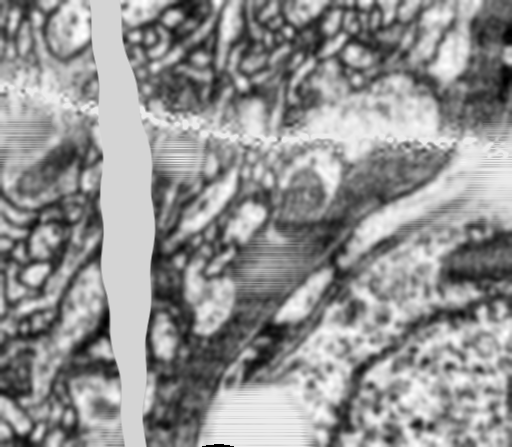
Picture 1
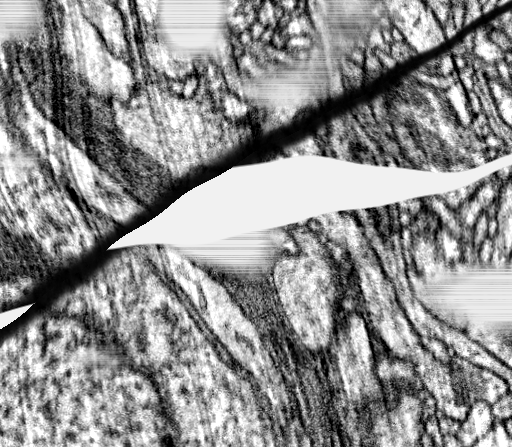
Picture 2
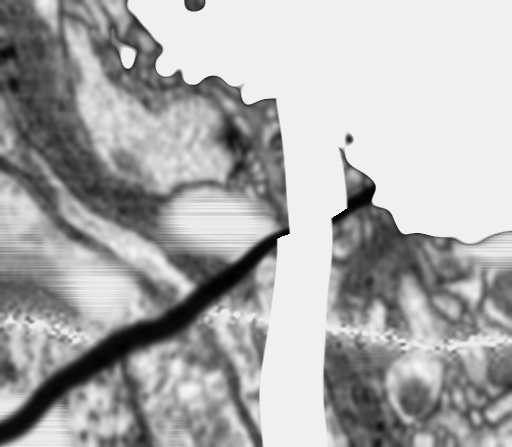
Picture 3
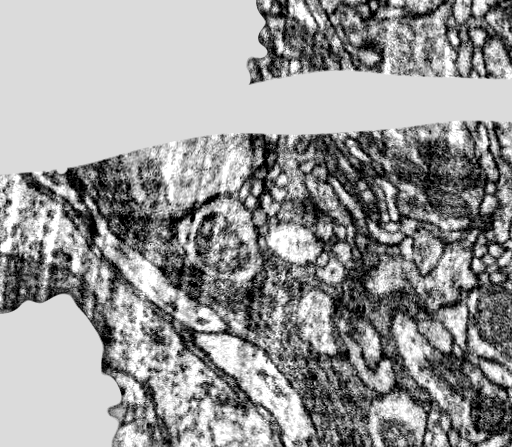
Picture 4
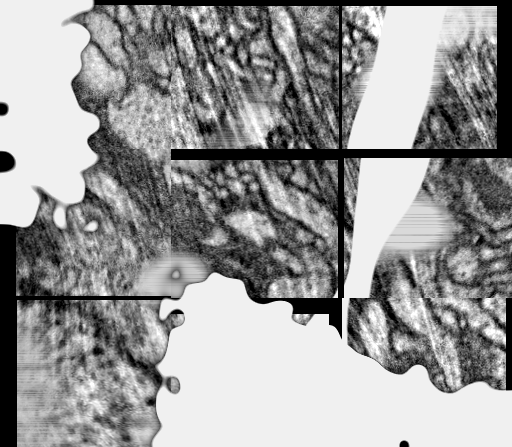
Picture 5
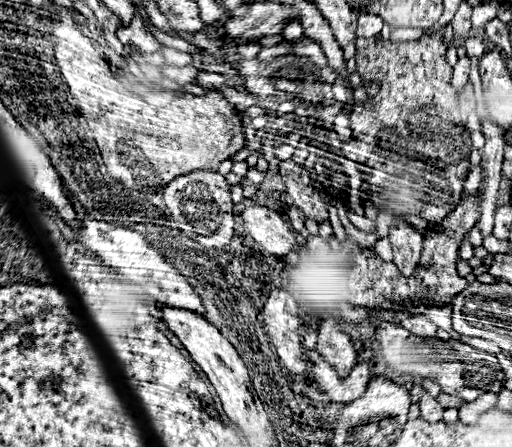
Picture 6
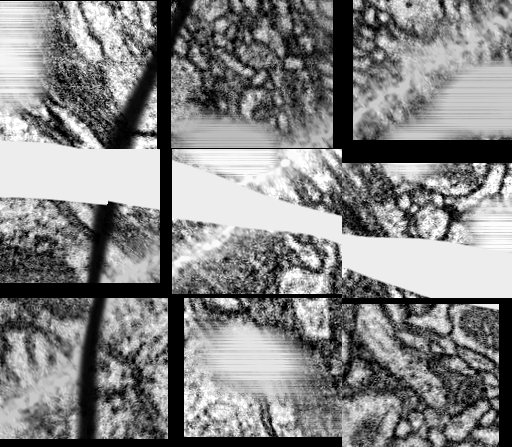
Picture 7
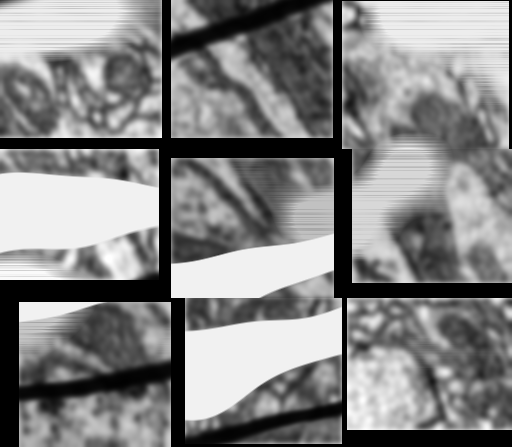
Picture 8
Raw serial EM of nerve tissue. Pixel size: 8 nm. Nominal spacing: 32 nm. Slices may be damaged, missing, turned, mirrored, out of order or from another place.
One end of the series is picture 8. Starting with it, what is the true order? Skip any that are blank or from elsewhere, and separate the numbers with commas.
8, 6, 4, 3, 7, 1, 5, 2

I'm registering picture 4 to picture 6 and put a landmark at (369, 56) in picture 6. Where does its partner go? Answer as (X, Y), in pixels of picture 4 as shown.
(357, 26)

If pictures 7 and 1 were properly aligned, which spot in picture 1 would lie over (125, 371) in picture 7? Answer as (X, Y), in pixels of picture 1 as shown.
(375, 371)

